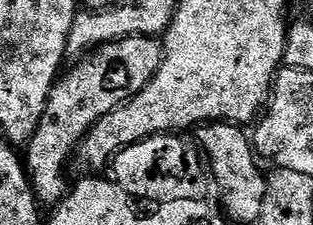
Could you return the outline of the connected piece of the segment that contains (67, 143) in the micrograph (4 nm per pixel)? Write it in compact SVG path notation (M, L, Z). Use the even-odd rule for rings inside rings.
M125 37L121 41L112 41L110 45L98 45L96 50L82 56L78 65L64 70L53 83L49 98L45 103L45 110L37 123L37 129L23 153L23 164L29 174L29 184L36 193L38 202L56 206L67 196L65 185L65 169L70 168L78 145L89 134L91 126L112 109L124 105L129 98L143 91L143 87L157 74L161 66L163 45L157 37Z

